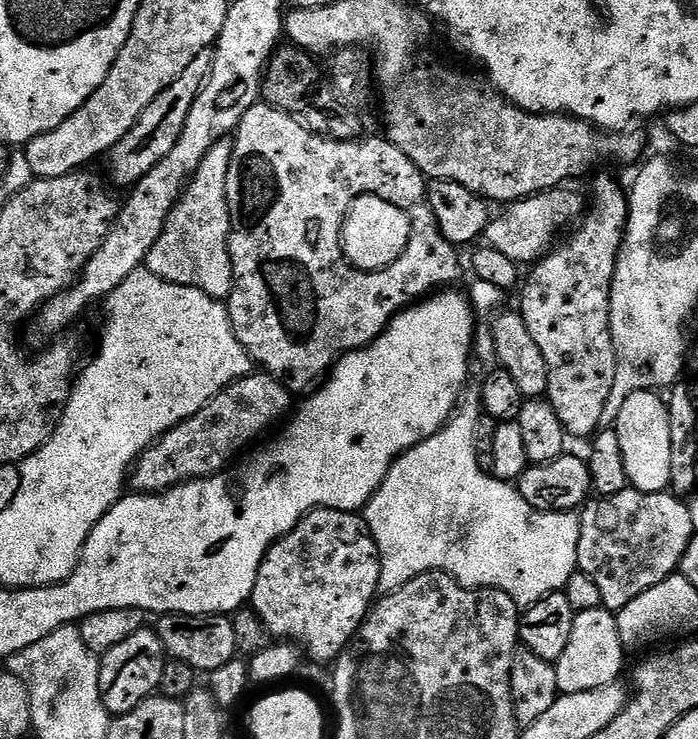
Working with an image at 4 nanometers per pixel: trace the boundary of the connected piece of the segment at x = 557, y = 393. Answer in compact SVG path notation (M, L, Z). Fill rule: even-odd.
M598 177L592 184L592 200L590 196L590 203L582 219L567 233L569 236L564 241L561 239L547 256L531 265L532 273L529 276L527 273L519 289L521 292L518 311L530 329L534 342L538 342L542 358L546 358L548 371L546 399L554 406L554 414L558 414L558 422L562 422L564 431L569 437L591 438L596 435L602 425L602 410L606 410L606 402L614 386L616 351L612 341L610 294L614 282L616 256L624 244L626 225L628 225L628 192L620 189L620 184L614 177Z

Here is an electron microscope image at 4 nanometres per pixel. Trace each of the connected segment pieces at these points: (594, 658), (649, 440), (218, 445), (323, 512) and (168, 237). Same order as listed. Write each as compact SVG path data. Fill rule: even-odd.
M601 606L594 610L577 612L574 630L570 630L570 642L562 658L555 660L558 674L558 690L565 696L578 694L582 690L598 690L598 686L615 684L621 679L626 649L618 634L616 617Z
M652 390L630 394L614 425L622 442L628 483L640 492L663 492L670 485L670 414L665 397L660 396Z
M256 375L244 376L222 389L215 398L206 402L206 406L202 406L202 410L198 410L198 414L186 418L154 441L132 465L131 487L133 484L136 487L133 489L140 494L167 492L169 488L185 484L188 480L205 480L207 476L216 476L241 455L239 452L247 444L255 445L255 440L275 420L283 421L293 407L293 393L272 376Z
M315 508L264 555L254 582L250 608L264 624L269 637L291 642L302 649L307 659L309 656L320 664L331 665L356 639L356 633L368 619L379 592L380 551L368 528L368 521L355 512Z
M225 138L202 158L198 170L184 187L180 201L166 218L162 236L154 242L146 261L148 271L158 278L178 286L197 288L221 302L227 301L232 292L232 263L228 253L232 223L226 198L231 157L232 140Z

